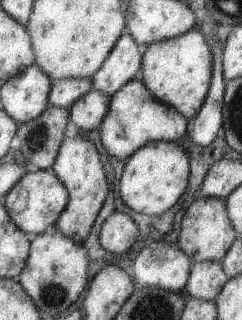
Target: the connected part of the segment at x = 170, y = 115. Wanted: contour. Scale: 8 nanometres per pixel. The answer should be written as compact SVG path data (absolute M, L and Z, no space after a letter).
M139 76L128 81L109 99L108 113L99 127L100 142L112 157L123 162L144 145L154 141L180 143L186 137L187 120L173 108L158 102L144 87Z

